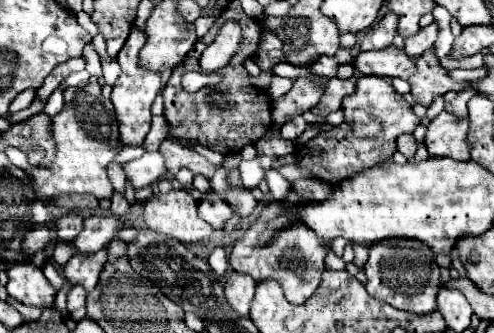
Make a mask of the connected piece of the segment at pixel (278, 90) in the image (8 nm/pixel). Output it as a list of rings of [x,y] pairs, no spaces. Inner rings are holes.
[[[272,72],[272,82],[270,82],[270,88],[268,88],[270,98],[272,98],[272,100],[278,100],[280,96],[288,94],[290,88],[292,88],[292,84],[294,84],[294,82],[292,82],[290,78],[282,78],[282,76],[278,76],[278,74]]]

